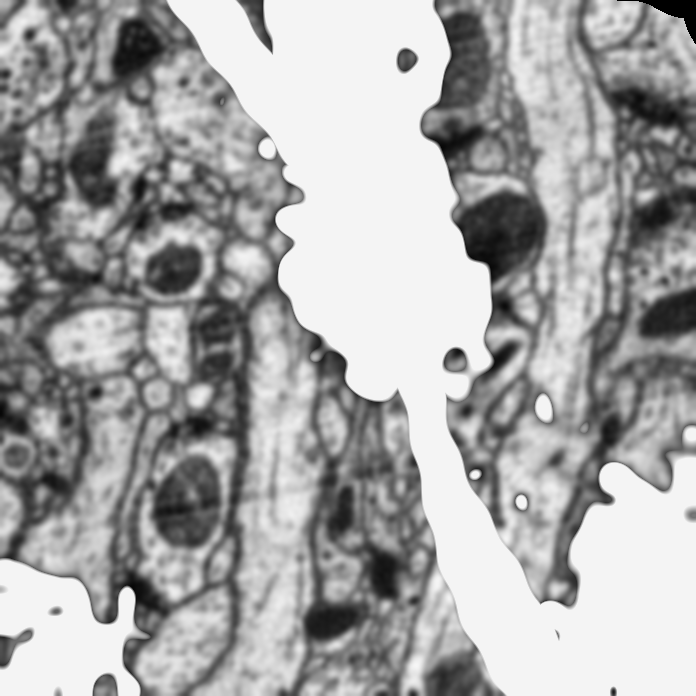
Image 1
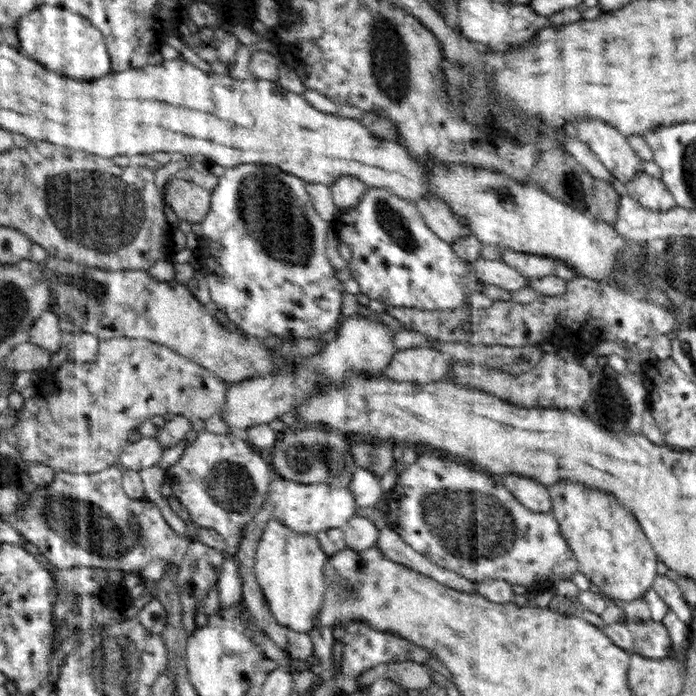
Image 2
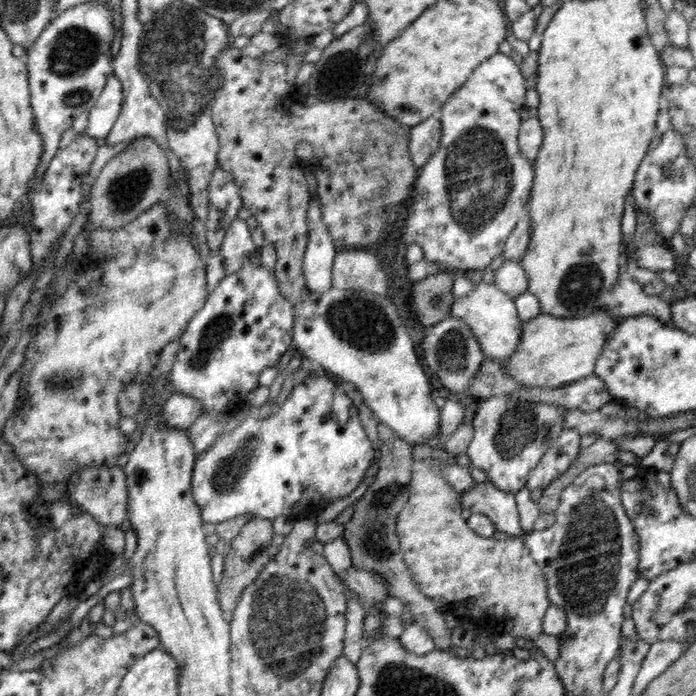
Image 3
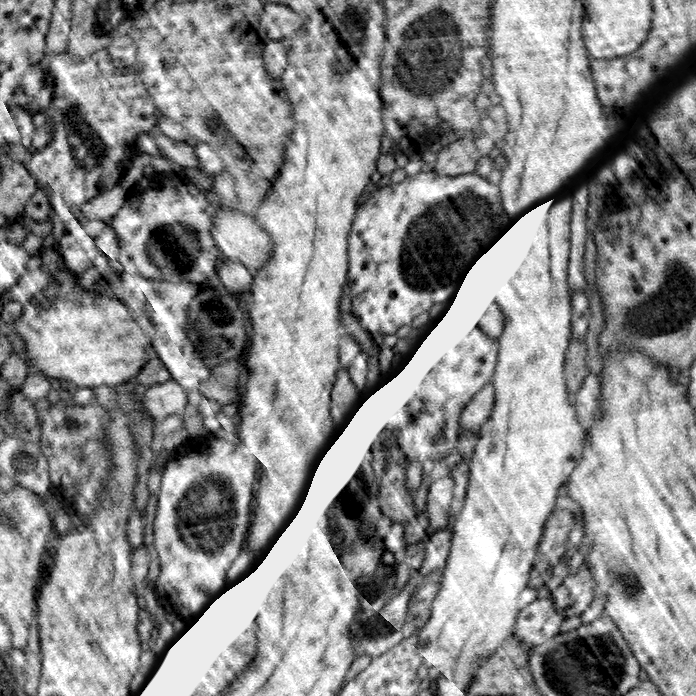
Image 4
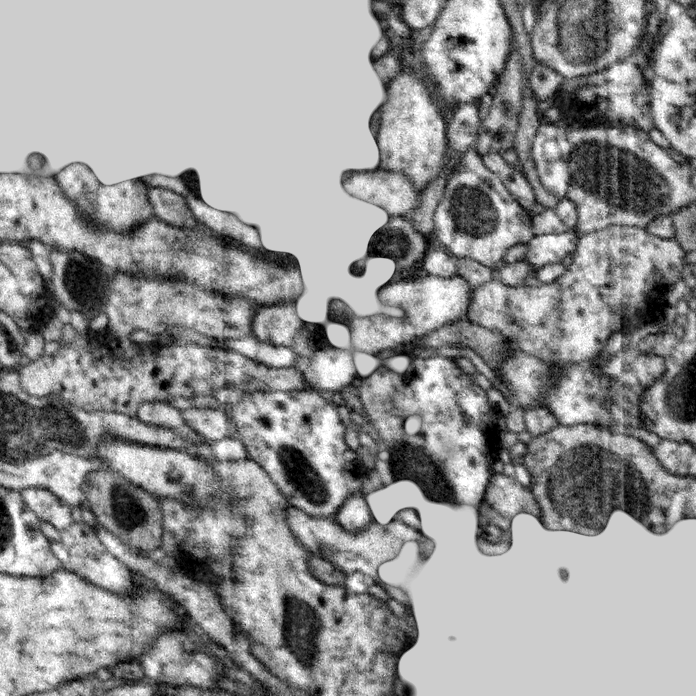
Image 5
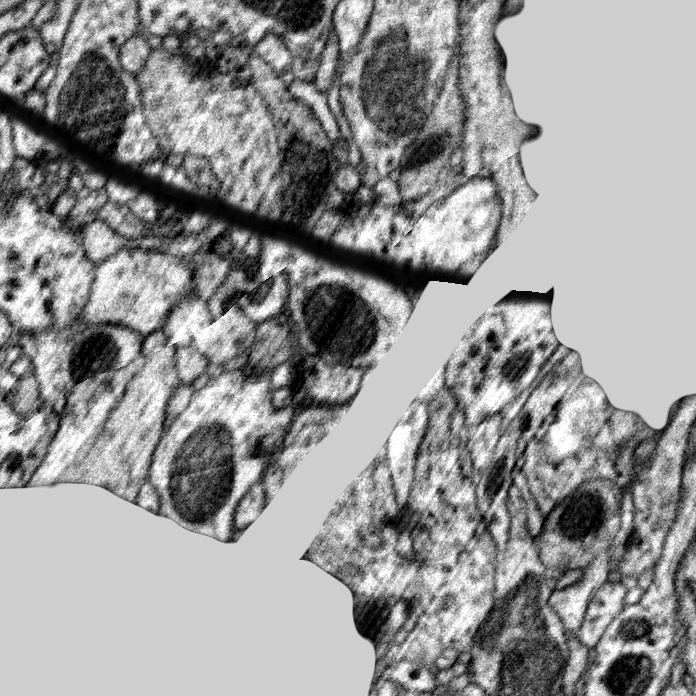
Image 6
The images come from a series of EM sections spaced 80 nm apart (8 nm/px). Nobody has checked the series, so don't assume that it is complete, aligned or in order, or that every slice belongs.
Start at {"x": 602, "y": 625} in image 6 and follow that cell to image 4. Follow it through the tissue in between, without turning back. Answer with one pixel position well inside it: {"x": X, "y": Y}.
{"x": 540, "y": 622}

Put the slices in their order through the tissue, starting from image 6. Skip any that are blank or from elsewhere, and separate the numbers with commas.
6, 3, 5, 2, 1, 4

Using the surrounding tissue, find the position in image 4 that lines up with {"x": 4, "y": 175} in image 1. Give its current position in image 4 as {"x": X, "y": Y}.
{"x": 16, "y": 157}

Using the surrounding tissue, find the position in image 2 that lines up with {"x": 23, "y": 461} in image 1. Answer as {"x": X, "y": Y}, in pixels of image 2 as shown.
{"x": 398, "y": 684}

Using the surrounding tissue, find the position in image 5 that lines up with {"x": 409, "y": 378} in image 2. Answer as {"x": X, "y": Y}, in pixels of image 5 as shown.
{"x": 288, "y": 318}

